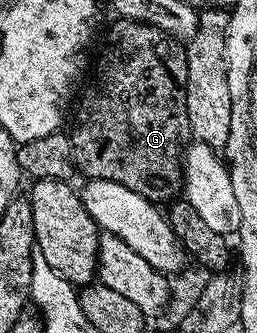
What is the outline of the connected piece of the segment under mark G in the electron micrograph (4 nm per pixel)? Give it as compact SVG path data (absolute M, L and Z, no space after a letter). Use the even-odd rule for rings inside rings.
M121 17L115 18L115 20L115 23L110 27L110 32L106 35L106 48L103 49L102 56L98 59L98 68L94 71L94 80L91 81L90 88L83 93L82 100L78 103L78 112L74 115L74 128L69 128L68 131L72 153L74 154L74 166L79 176L82 174L82 177L86 179L116 181L116 185L124 185L124 189L132 189L132 193L140 193L140 197L149 199L155 205L162 205L162 202L165 204L179 194L182 186L182 157L184 148L191 138L188 109L185 107L185 87L188 77L186 48L175 36L155 27L150 27L147 23L138 23L134 19Z

